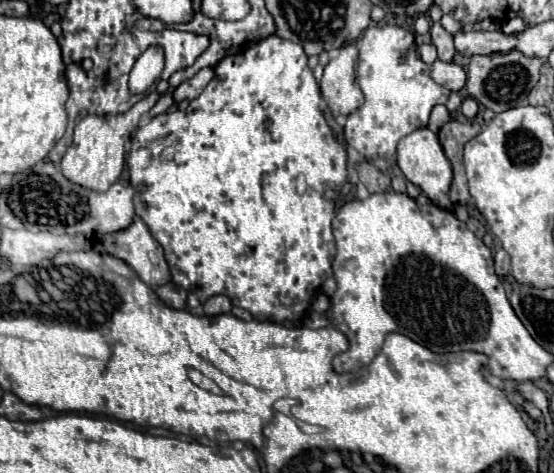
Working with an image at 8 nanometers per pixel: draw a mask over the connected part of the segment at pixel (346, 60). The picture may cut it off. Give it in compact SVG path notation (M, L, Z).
M346 44L344 48L340 48L340 54L324 68L320 90L334 116L348 116L356 112L356 108L364 102L364 94L356 84L357 64L358 48L354 44Z

